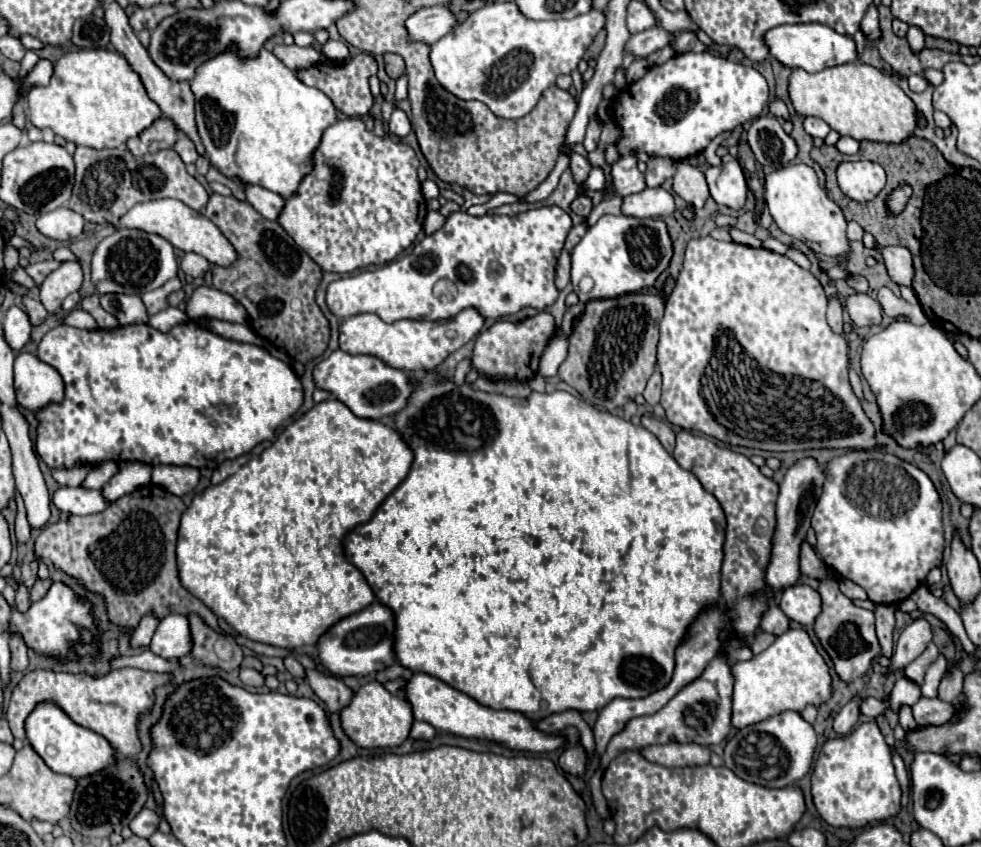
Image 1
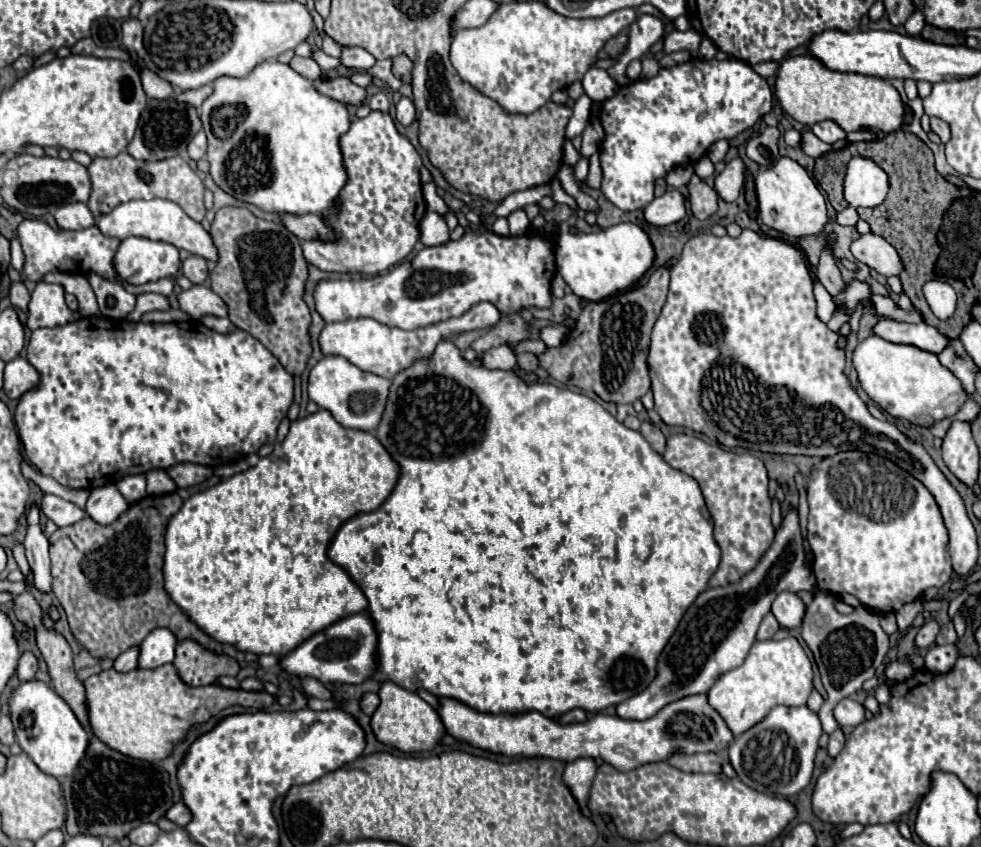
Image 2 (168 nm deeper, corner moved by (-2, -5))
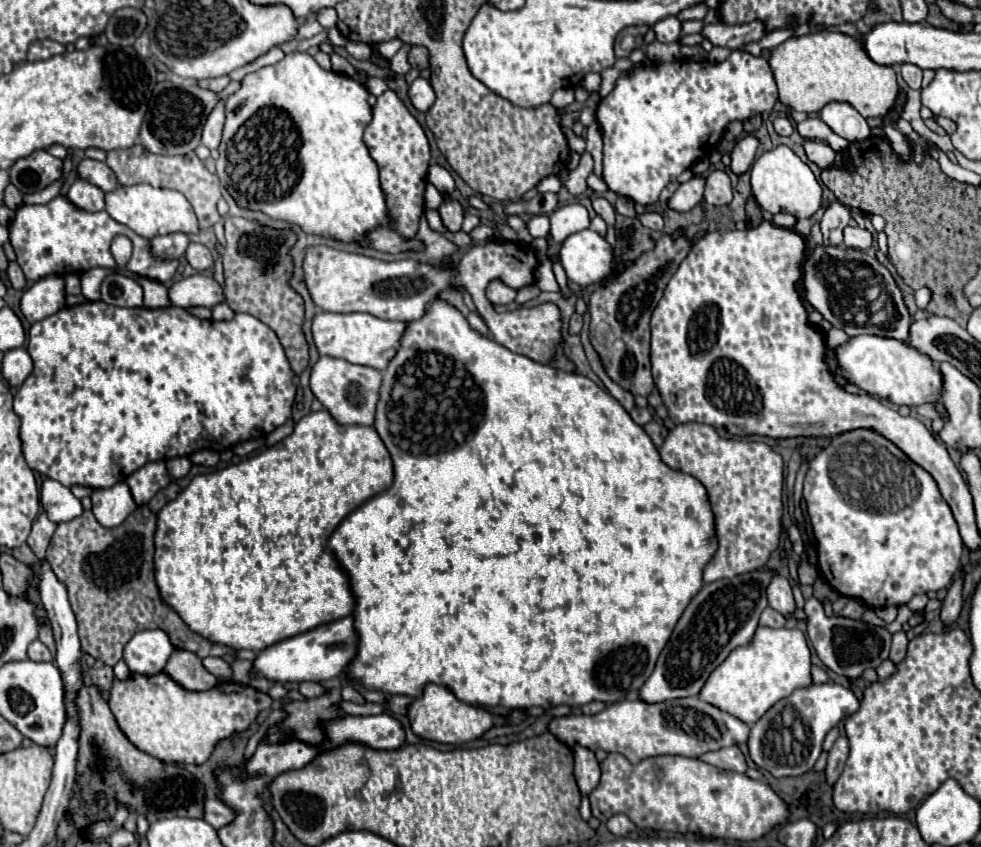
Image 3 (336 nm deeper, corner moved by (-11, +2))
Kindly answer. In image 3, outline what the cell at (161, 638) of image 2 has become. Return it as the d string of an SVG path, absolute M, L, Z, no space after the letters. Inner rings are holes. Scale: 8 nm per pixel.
M161 629L139 631L123 647L123 661L127 663L131 673L155 675L163 671L171 653L173 645L171 641L167 641L167 633L163 633Z

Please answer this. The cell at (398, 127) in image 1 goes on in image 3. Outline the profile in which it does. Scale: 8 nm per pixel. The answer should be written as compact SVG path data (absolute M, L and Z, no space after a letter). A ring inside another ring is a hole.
M417 77L411 87L409 87L409 97L411 97L411 103L419 109L419 111L429 111L429 107L433 105L435 101L435 91L429 83L429 79L425 77Z

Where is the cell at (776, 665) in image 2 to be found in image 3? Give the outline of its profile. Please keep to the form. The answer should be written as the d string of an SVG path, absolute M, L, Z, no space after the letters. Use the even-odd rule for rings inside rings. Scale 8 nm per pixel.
M757 627L749 645L741 645L709 675L699 699L731 713L733 717L753 725L779 699L789 697L795 689L811 685L811 651L799 629Z

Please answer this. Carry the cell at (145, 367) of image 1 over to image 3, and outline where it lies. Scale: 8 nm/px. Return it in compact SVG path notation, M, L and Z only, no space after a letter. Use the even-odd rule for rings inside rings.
M87 301L73 307L63 307L55 315L33 323L29 329L27 351L33 359L33 371L17 389L13 401L13 411L21 419L21 427L19 427L21 449L27 465L33 471L43 473L49 479L63 483L65 487L83 485L91 489L105 489L119 481L125 481L135 469L151 461L167 461L173 457L191 455L207 447L213 451L221 451L237 445L239 441L265 437L291 417L291 407L295 401L295 383L293 383L295 375L287 365L287 357L283 353L283 347L279 345L277 335L265 323L261 323L259 319L247 313L237 313L231 321L201 321L189 311L179 307L129 309L129 307L107 305L103 301Z

